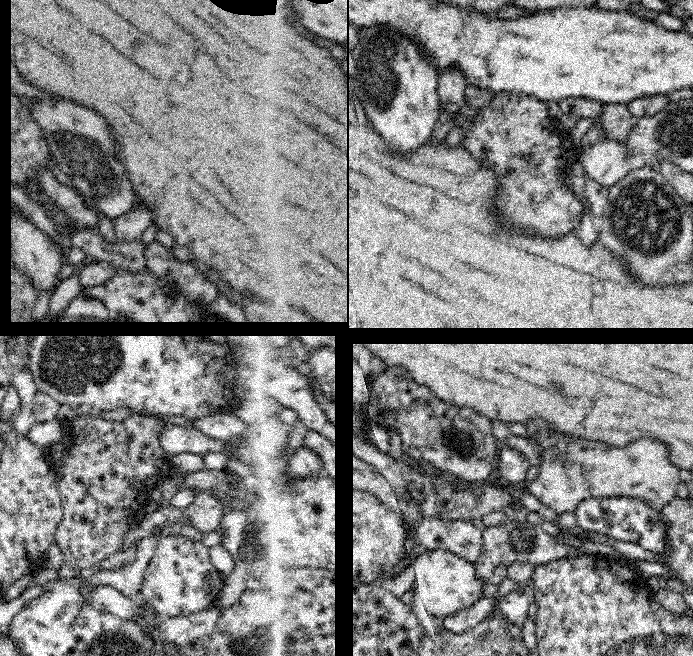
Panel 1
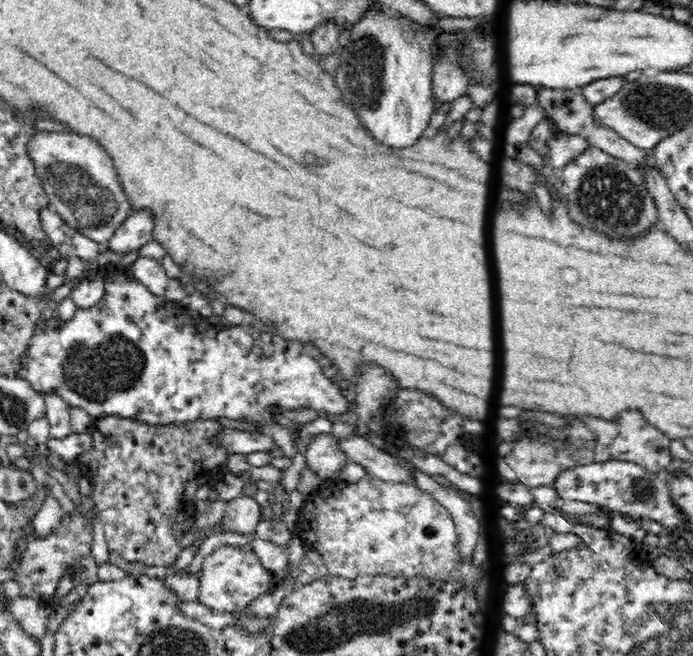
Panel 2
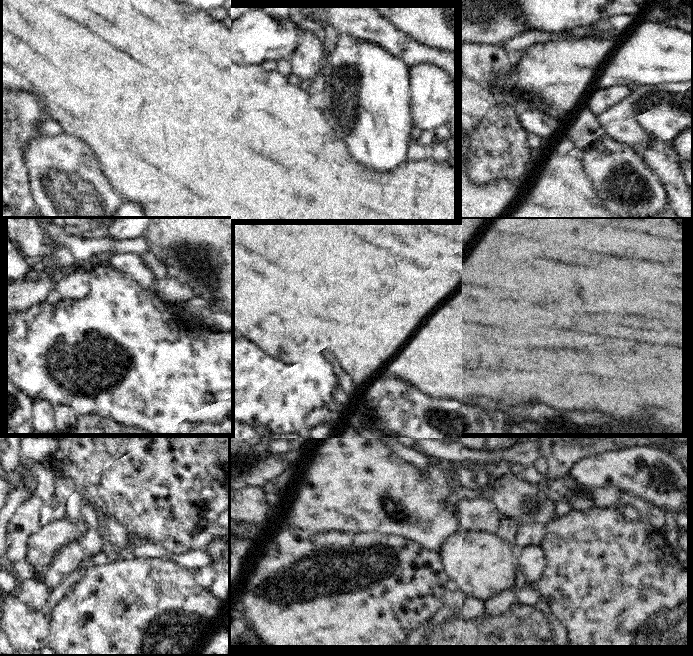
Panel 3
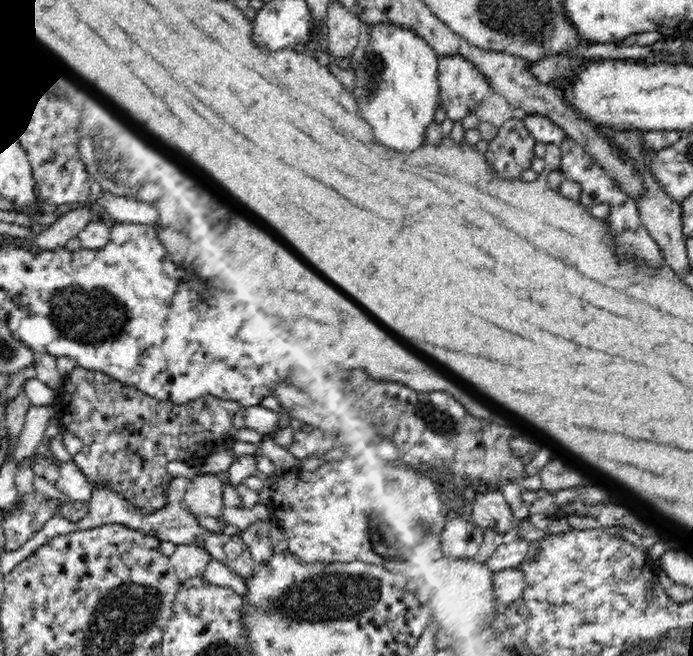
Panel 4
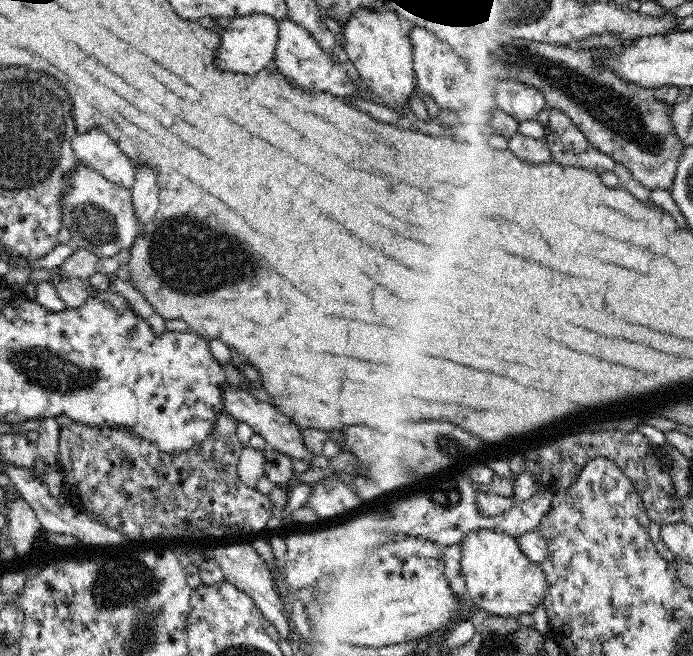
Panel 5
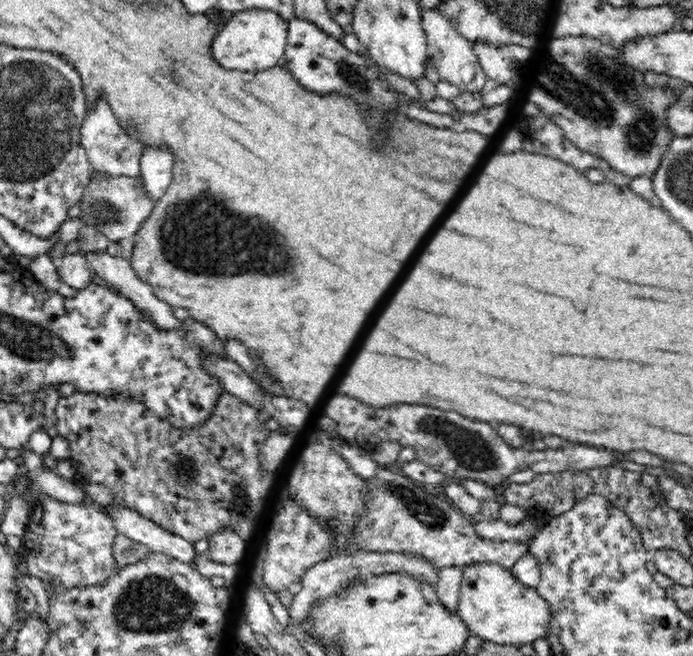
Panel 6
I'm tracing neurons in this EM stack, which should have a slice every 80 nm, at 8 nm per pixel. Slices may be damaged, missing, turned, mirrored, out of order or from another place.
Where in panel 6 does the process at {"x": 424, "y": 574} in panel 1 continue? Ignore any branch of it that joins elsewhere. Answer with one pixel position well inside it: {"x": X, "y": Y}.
{"x": 495, "y": 607}

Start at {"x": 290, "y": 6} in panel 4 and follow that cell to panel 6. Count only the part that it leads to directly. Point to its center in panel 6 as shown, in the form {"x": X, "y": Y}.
{"x": 252, "y": 40}

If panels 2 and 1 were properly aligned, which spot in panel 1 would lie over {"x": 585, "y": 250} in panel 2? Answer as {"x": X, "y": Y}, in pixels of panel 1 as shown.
{"x": 616, "y": 265}

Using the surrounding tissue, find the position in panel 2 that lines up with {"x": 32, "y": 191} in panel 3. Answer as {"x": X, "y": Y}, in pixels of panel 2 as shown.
{"x": 49, "y": 195}

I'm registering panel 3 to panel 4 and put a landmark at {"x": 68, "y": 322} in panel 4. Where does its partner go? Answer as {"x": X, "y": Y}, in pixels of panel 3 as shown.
{"x": 60, "y": 370}

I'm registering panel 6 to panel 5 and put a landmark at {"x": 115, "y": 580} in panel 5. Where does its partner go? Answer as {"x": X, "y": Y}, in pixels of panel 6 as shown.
{"x": 139, "y": 602}

